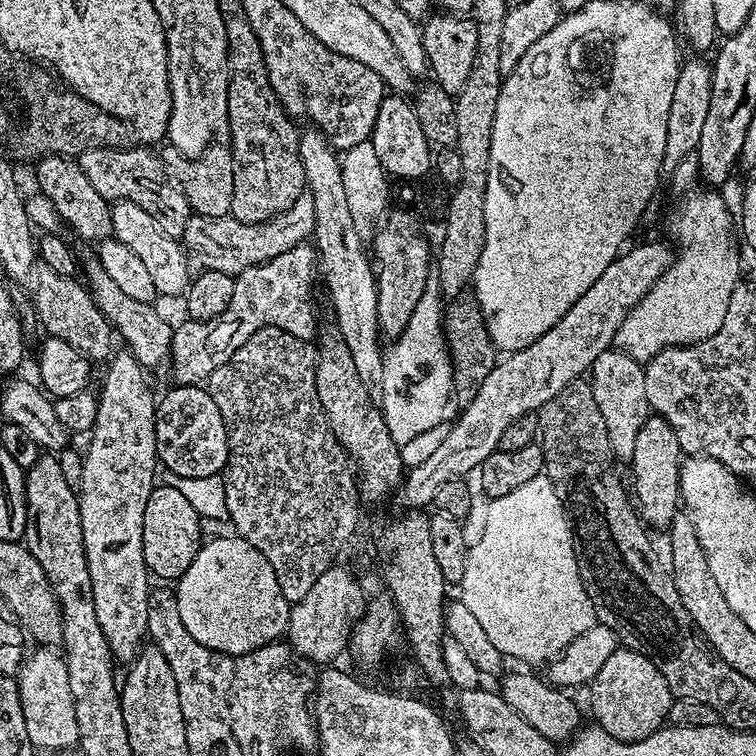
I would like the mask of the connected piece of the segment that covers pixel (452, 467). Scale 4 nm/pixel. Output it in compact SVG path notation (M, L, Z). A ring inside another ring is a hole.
M640 244L637 248L631 248L617 256L614 262L610 262L606 270L602 270L602 278L598 278L598 282L594 282L594 286L590 286L590 290L586 290L586 294L582 294L582 298L578 298L578 302L574 302L574 306L570 306L566 314L562 314L559 322L550 326L546 334L542 334L542 338L530 342L530 346L522 350L505 355L496 363L494 370L486 374L486 382L482 382L478 394L474 394L474 398L463 405L464 413L461 414L460 421L449 432L445 431L441 435L438 450L434 450L434 454L430 454L426 462L415 465L405 475L402 493L404 492L405 500L410 503L408 505L416 510L423 509L425 507L423 504L431 505L435 501L436 493L444 484L467 477L467 472L475 473L480 464L486 462L486 458L490 458L490 454L497 452L502 434L506 431L506 426L514 422L514 418L539 413L540 408L546 402L550 402L550 398L554 398L554 394L570 386L570 382L581 379L591 369L598 354L613 347L618 326L622 326L629 310L648 293L652 283L666 271L674 258L673 253L671 251L668 253L668 248L664 244Z

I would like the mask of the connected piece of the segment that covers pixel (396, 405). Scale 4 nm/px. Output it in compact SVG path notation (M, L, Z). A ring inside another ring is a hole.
M429 278L426 282L424 296L418 302L410 322L404 328L400 336L395 337L392 353L387 353L384 362L384 377L380 379L379 391L384 391L384 397L379 397L378 404L384 414L386 430L390 430L390 438L394 442L404 445L418 434L426 434L426 430L434 430L443 425L444 415L448 412L448 399L453 399L452 391L452 360L448 357L448 349L444 339L444 326L442 323L442 293L440 281L436 278Z

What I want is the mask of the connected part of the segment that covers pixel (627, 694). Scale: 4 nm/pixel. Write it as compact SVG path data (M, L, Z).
M623 646L610 654L588 690L593 721L618 741L642 741L659 731L674 699L662 672L645 655Z

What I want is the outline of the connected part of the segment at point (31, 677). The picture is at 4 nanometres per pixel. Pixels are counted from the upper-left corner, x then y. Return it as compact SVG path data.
M40 646L37 652L29 651L15 677L22 702L22 714L26 718L26 730L30 734L33 749L73 748L80 742L78 718L74 718L74 694L70 694L68 663L55 647Z

